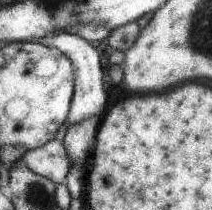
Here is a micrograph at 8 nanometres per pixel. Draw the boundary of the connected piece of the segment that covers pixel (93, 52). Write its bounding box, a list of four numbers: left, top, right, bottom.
[43,35,111,128]

